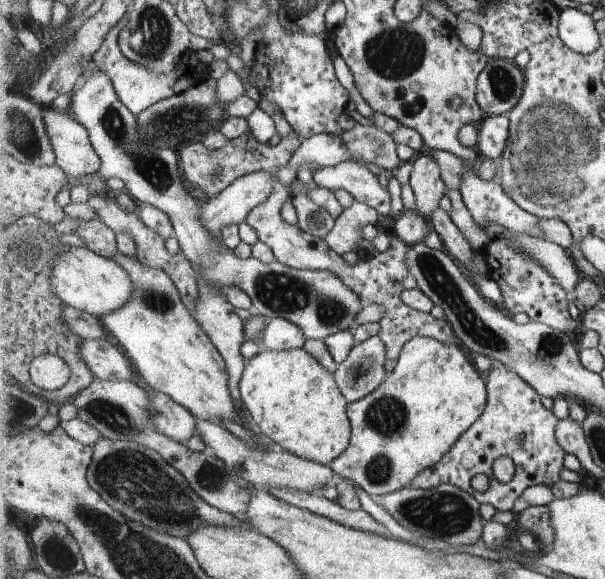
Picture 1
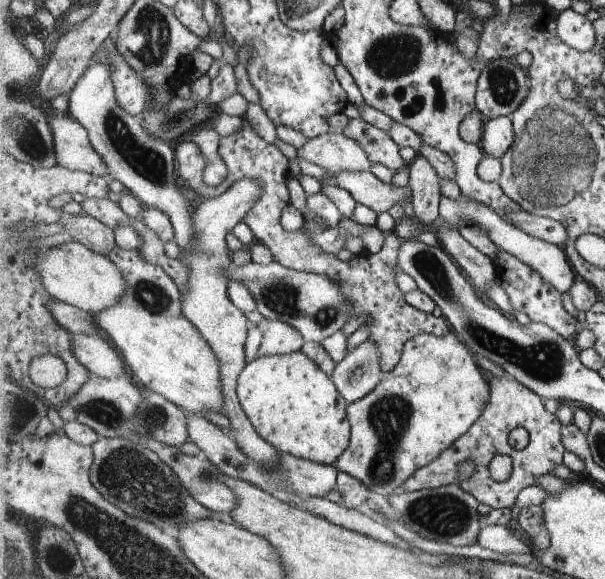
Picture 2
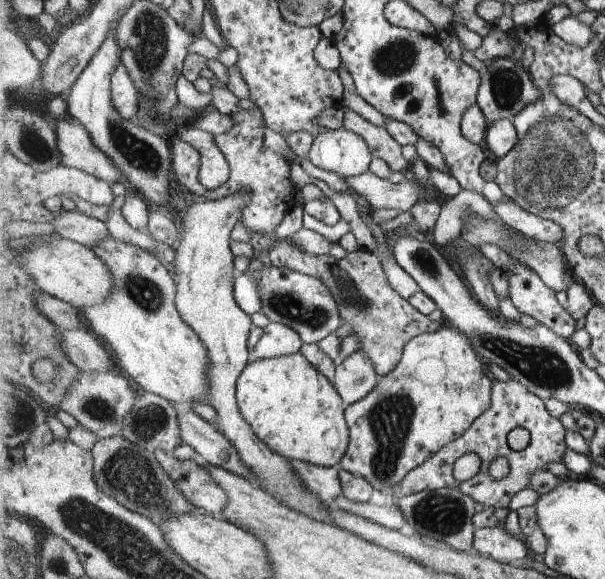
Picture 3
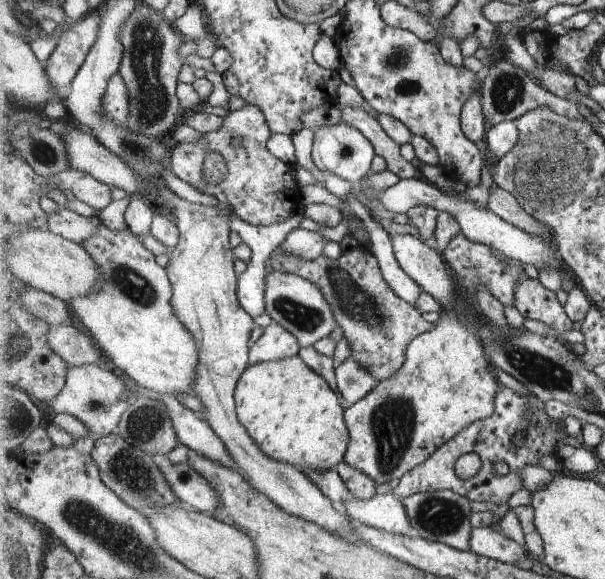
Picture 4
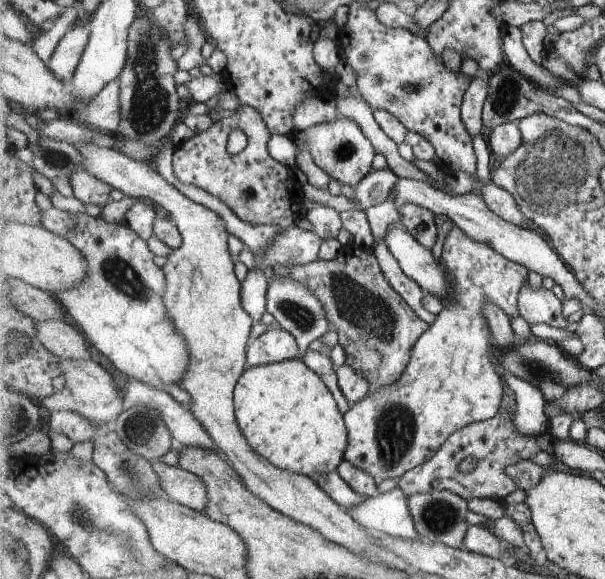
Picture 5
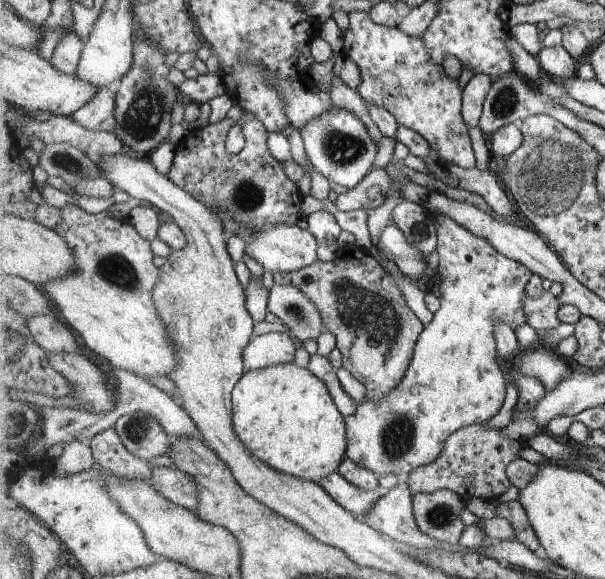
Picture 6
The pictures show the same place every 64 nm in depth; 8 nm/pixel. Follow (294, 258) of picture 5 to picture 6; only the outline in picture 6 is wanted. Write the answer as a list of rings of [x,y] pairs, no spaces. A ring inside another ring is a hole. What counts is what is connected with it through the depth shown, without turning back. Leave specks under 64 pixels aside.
[[[274,226],[259,230],[251,240],[248,240],[246,254],[242,262],[249,271],[251,278],[261,278],[264,270],[267,272],[297,272],[302,268],[317,262],[317,248],[320,242],[309,230],[299,226]]]

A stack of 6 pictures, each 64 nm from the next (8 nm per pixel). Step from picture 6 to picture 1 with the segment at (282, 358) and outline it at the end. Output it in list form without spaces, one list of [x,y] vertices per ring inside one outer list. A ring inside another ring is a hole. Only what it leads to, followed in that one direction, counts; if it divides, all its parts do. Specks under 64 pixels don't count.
[[[277,317],[266,324],[261,347],[274,351],[288,351],[305,348],[309,340],[306,332],[297,324],[286,318]]]

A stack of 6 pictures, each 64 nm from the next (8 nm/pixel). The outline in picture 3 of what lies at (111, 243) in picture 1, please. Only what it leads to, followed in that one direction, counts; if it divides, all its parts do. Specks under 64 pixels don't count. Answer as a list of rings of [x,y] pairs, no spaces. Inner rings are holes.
[[[79,210],[62,211],[53,221],[53,226],[55,226],[55,232],[65,239],[77,241],[91,249],[96,249],[104,240],[112,236],[105,221]]]

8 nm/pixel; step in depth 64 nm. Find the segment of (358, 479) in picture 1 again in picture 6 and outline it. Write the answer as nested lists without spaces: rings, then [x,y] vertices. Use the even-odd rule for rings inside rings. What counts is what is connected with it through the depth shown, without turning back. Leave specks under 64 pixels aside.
[[[439,215],[436,216],[434,221],[438,228],[437,251],[440,254],[440,265],[438,266],[438,278],[435,290],[440,296],[441,308],[434,313],[433,320],[423,329],[417,341],[411,364],[408,366],[403,380],[380,401],[374,402],[373,399],[370,401],[365,400],[357,407],[357,410],[352,415],[345,416],[348,438],[346,456],[364,469],[375,473],[380,478],[387,475],[396,475],[397,477],[404,478],[406,474],[413,472],[413,470],[435,462],[437,457],[443,452],[447,439],[452,434],[455,434],[455,431],[469,425],[489,422],[493,416],[497,416],[497,414],[501,412],[501,408],[503,408],[503,404],[505,404],[507,382],[505,382],[505,376],[503,376],[503,372],[501,372],[501,366],[497,364],[498,348],[494,328],[499,321],[506,322],[514,329],[523,323],[527,323],[522,300],[525,296],[525,286],[527,286],[527,282],[529,282],[529,278],[531,278],[532,272],[530,268],[521,264],[519,261],[507,258],[507,256],[501,254],[487,239],[473,234],[469,229],[453,221],[450,216]]]

